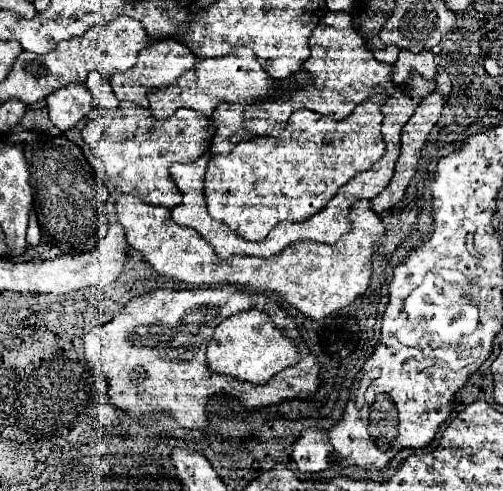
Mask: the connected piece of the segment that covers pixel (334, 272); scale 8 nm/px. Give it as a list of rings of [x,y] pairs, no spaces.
[[[122,194],[116,200],[116,212],[126,230],[128,244],[136,248],[156,272],[192,286],[240,284],[238,286],[256,294],[276,294],[312,320],[322,320],[334,310],[346,308],[366,292],[372,276],[374,248],[386,234],[386,226],[372,210],[370,200],[358,200],[350,210],[352,230],[332,246],[320,242],[294,242],[272,258],[235,255],[221,259],[196,230],[172,222],[168,208],[150,206],[134,200],[130,194]]]

